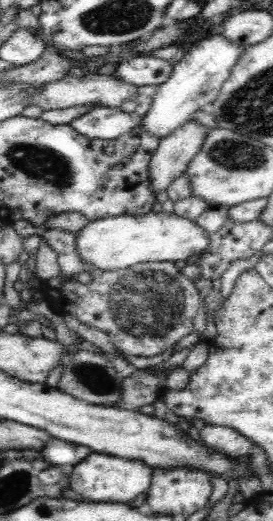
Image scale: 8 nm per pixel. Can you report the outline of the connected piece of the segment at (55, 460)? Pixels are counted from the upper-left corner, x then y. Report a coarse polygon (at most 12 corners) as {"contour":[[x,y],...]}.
{"contour":[[51,437],[40,451],[53,466],[69,470],[88,447]]}

